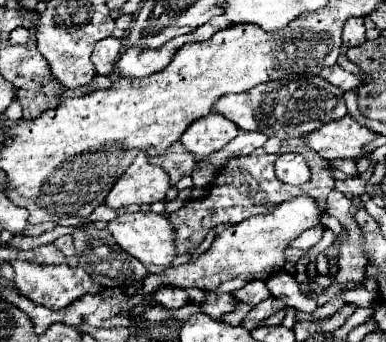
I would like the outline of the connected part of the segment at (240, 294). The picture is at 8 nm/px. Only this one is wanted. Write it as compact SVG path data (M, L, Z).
M252 281L252 283L246 283L242 289L234 291L234 297L242 303L248 303L250 307L256 307L258 303L266 301L270 297L270 291L266 287L266 283L260 283L260 281Z

